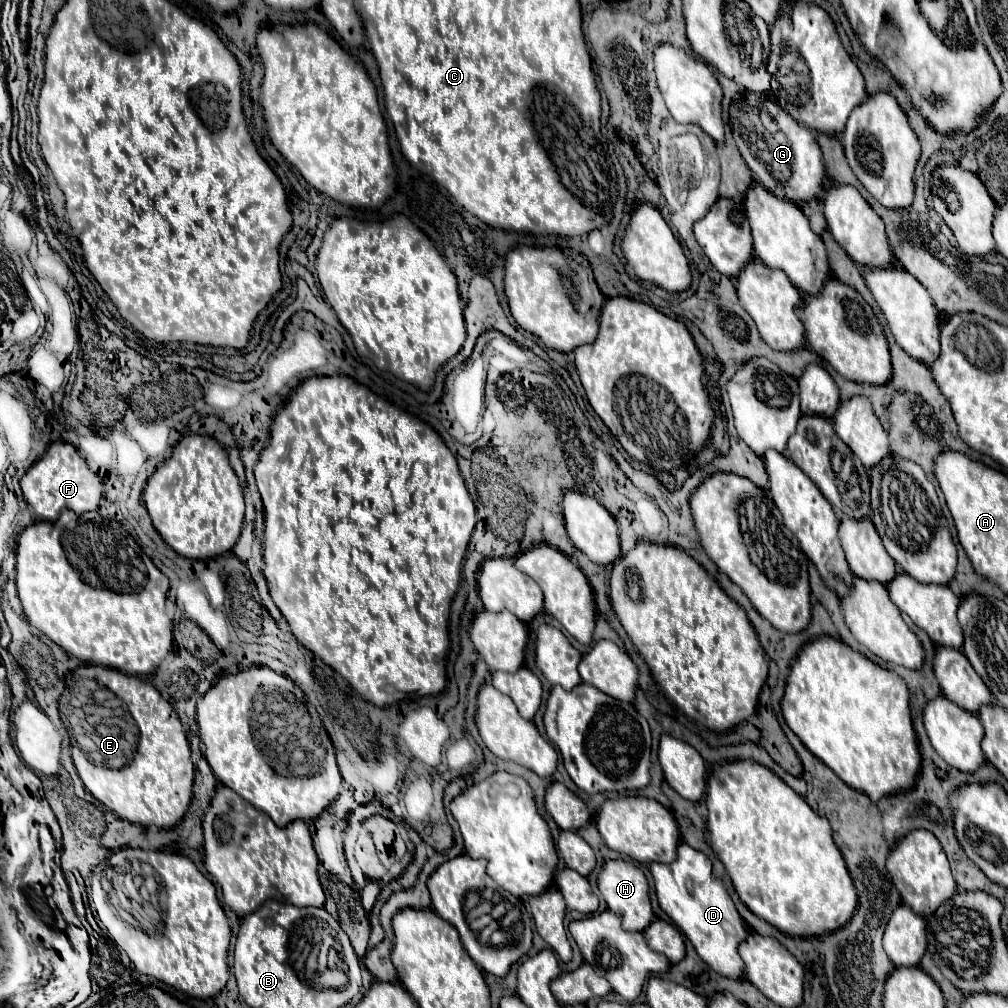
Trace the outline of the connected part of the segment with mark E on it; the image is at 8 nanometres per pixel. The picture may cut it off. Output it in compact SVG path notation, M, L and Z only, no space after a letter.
M80 666L66 676L66 690L60 698L60 718L70 734L72 760L84 786L108 810L128 822L158 828L172 828L186 814L194 782L190 744L176 710L150 682L106 666Z

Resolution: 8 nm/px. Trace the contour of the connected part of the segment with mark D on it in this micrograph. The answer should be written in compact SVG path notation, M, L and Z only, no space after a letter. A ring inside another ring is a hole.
M688 844L678 846L678 860L668 864L650 864L650 872L654 876L656 896L660 908L672 918L672 922L688 936L692 946L704 964L708 964L714 972L724 974L726 978L740 980L744 976L744 962L738 954L740 942L748 938L750 930L742 916L738 914L726 886L722 880L712 876L712 864L708 856L700 850L694 850ZM690 878L694 882L694 894L688 894L684 880Z

